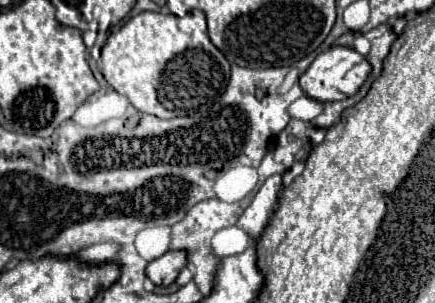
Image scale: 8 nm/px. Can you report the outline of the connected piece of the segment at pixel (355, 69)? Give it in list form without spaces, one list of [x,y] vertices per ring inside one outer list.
[[[338,45],[338,47],[330,47],[326,51],[322,51],[314,59],[314,63],[306,69],[306,73],[300,75],[300,87],[304,89],[304,93],[308,97],[312,97],[316,101],[322,101],[322,103],[342,101],[342,99],[348,99],[348,97],[356,95],[370,73],[372,73],[372,65],[370,65],[368,57],[356,53],[352,47]]]

